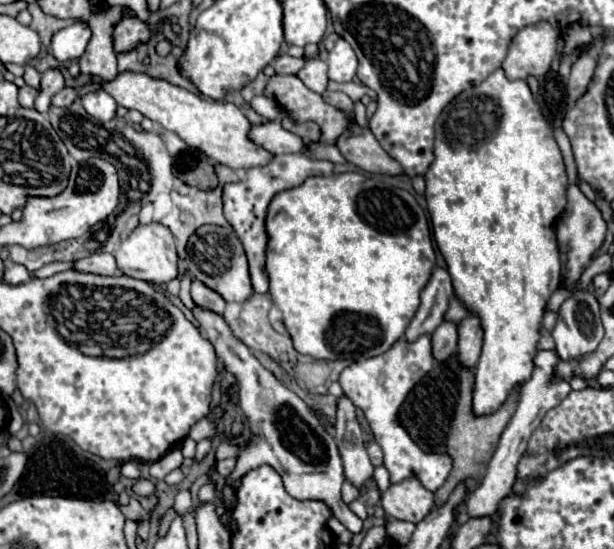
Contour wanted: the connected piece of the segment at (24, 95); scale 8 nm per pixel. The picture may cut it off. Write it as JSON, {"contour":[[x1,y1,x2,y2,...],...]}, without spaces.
{"contour":[[22,86,18,92,18,102,22,108,32,108,34,106,34,98,36,98,36,90,32,90,30,86]]}

